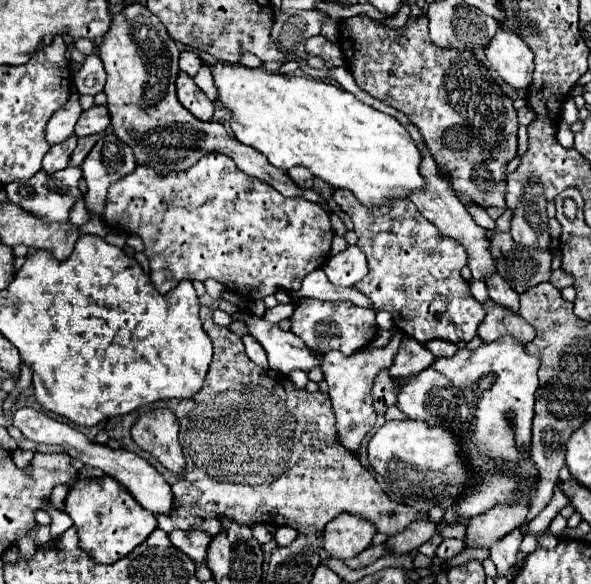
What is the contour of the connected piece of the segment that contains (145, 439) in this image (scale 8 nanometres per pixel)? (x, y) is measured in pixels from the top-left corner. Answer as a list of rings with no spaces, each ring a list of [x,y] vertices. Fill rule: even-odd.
[[[159,408],[143,414],[131,434],[133,440],[147,452],[151,452],[167,470],[185,478],[185,456],[179,446],[179,422],[167,408]]]

